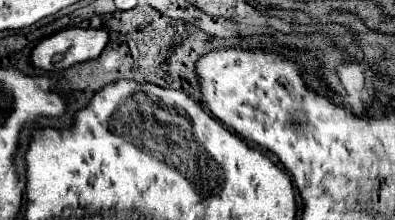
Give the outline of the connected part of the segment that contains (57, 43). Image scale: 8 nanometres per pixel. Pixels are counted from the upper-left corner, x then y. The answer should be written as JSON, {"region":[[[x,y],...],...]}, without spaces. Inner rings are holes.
{"region":[[[64,29],[34,47],[32,63],[44,71],[64,71],[74,63],[96,59],[108,41],[108,29]]]}

